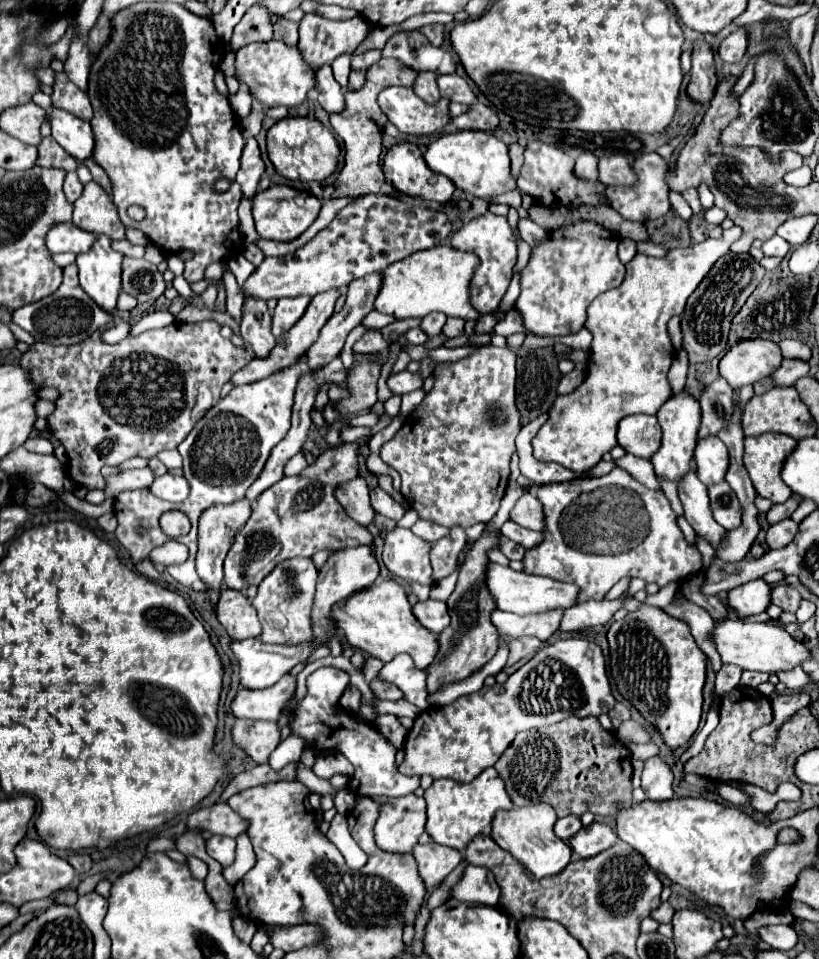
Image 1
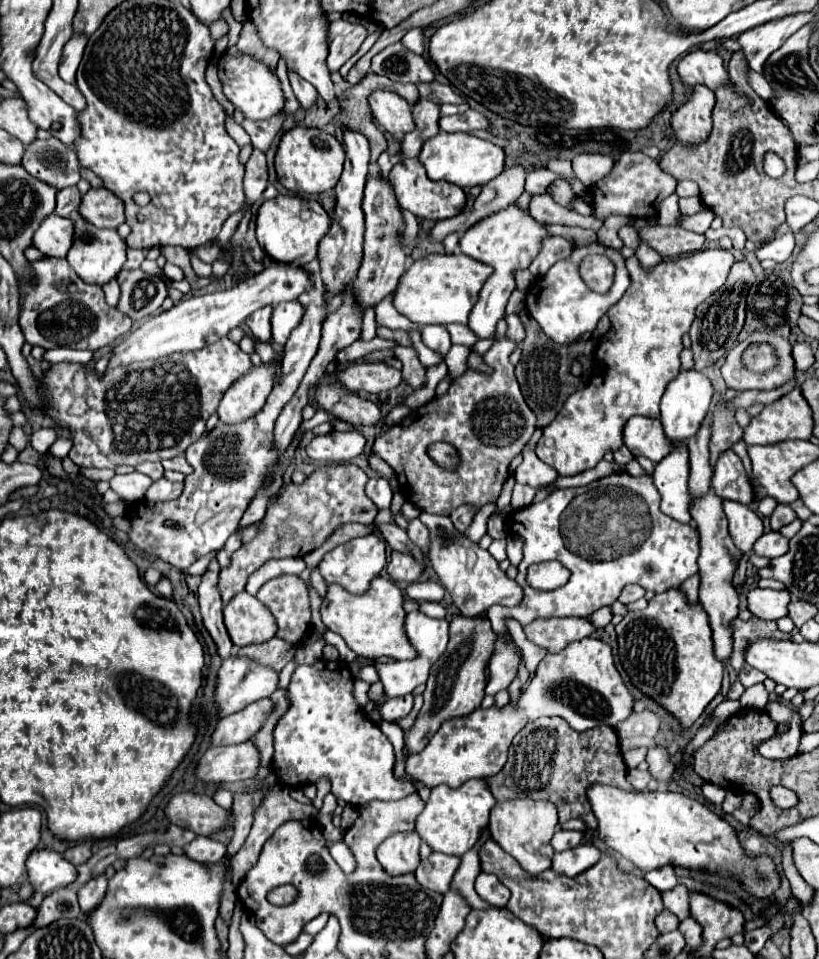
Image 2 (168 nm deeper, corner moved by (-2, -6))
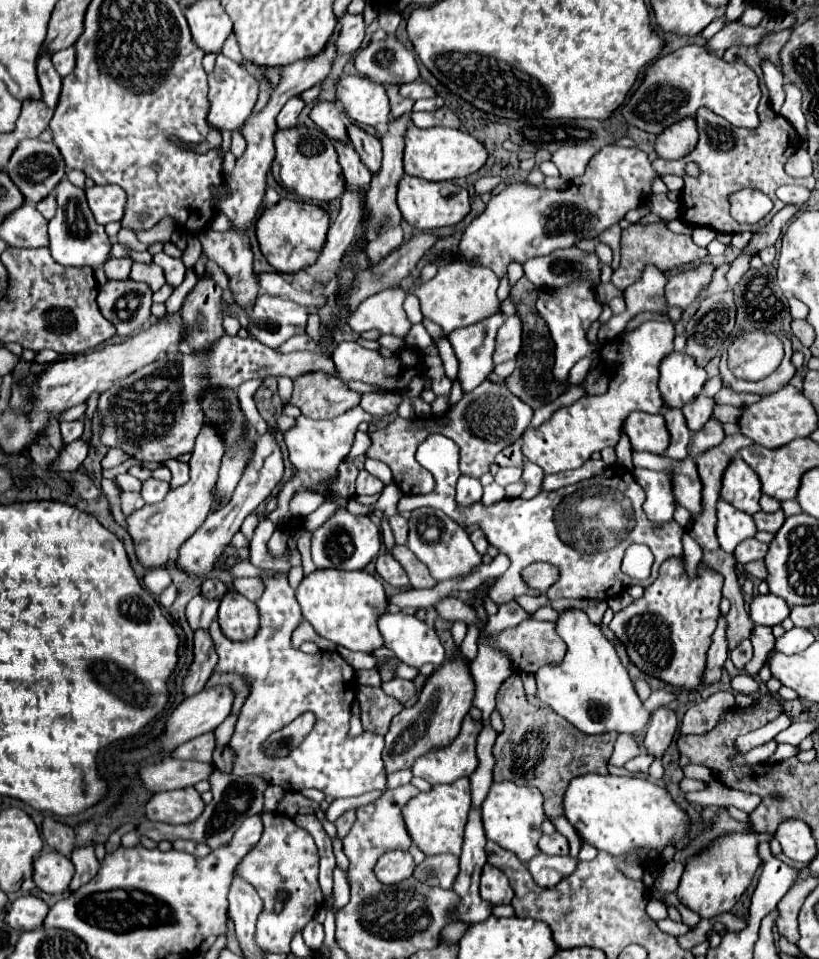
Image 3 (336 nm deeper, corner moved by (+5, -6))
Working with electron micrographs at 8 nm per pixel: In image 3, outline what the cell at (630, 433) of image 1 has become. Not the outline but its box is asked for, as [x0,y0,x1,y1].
[623,413,669,453]

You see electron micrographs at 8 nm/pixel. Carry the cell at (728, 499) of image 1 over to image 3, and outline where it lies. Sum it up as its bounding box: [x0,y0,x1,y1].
[717,501,757,553]

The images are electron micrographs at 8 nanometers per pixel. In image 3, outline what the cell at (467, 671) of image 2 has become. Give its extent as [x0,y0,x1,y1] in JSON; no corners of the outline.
[383,647,475,773]

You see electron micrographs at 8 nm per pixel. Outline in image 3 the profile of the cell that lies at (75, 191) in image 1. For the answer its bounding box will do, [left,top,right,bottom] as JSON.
[37,193,57,219]

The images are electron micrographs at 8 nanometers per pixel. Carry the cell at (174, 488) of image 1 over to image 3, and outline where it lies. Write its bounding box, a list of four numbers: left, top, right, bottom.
[141,479,171,503]

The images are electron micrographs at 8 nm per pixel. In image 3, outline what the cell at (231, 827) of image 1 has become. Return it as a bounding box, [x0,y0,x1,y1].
[145,787,203,823]

